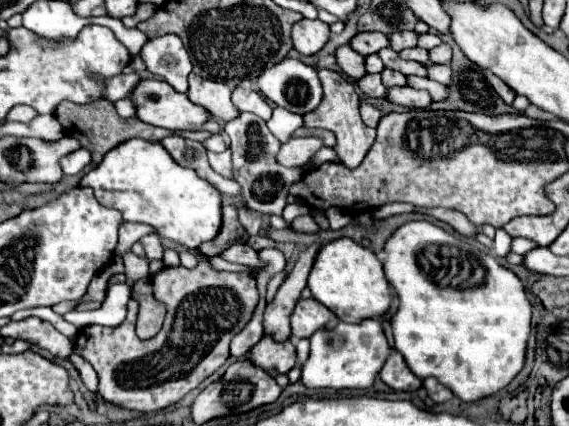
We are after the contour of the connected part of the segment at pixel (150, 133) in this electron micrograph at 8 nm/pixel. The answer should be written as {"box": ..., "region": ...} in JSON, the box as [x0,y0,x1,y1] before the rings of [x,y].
{"box":[55,98,211,164],"region":[[[99,98],[99,100],[91,102],[91,104],[61,102],[61,104],[57,106],[57,110],[55,110],[55,116],[57,116],[57,120],[61,120],[61,126],[65,128],[65,132],[67,132],[69,136],[77,138],[83,148],[91,150],[91,154],[93,154],[93,164],[99,164],[99,162],[103,160],[103,156],[105,156],[111,148],[115,148],[115,146],[119,146],[121,142],[131,140],[131,138],[143,138],[143,140],[149,140],[149,142],[159,142],[159,140],[163,140],[163,138],[167,138],[167,136],[177,134],[177,136],[183,136],[183,138],[191,138],[191,140],[197,140],[197,142],[205,142],[205,140],[211,136],[211,132],[203,132],[203,130],[199,130],[199,132],[171,132],[171,130],[165,130],[165,128],[149,126],[149,124],[137,120],[135,116],[133,116],[133,118],[121,118],[121,116],[117,114],[115,106],[113,106],[113,102],[109,102],[109,100],[105,100],[105,98]]]}

